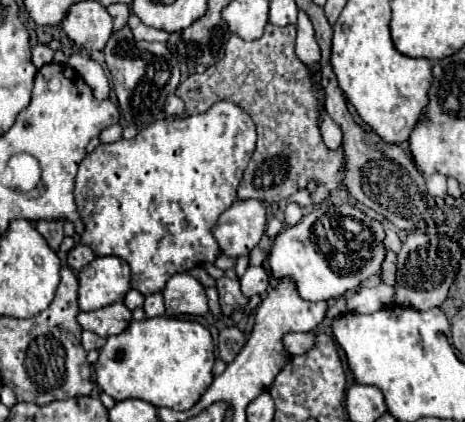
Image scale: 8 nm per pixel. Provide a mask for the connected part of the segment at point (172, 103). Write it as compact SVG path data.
M171 93L165 101L165 113L171 117L179 117L179 115L183 115L183 109L185 109L183 101L175 93Z

